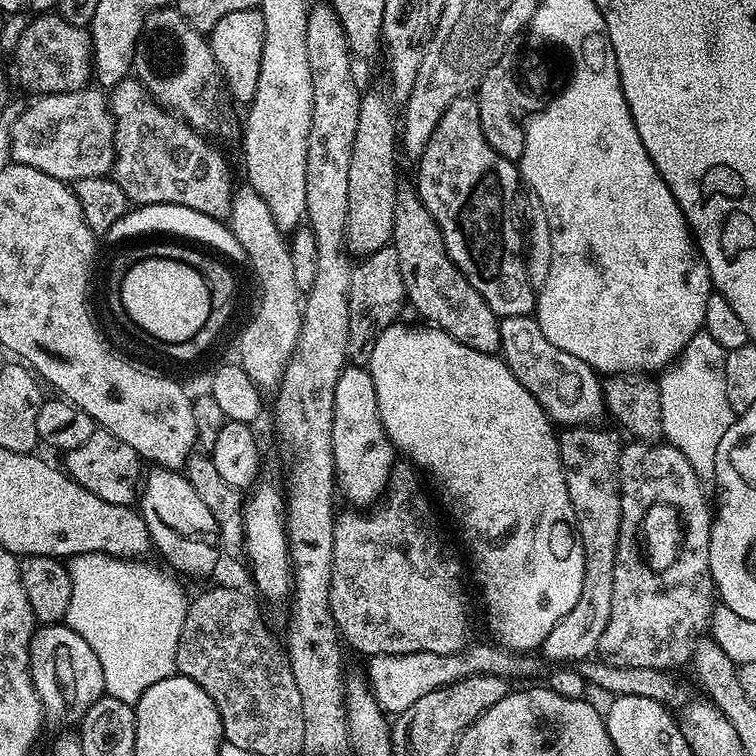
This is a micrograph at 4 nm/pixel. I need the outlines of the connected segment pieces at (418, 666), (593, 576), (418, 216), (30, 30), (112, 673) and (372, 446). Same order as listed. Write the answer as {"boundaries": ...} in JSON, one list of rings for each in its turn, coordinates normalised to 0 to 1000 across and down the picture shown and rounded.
{"boundaries":[[[[627,849],[601,865],[554,861],[550,865],[491,868],[483,877],[485,881],[481,897],[487,901],[487,909],[495,917],[503,937],[515,946],[525,947],[532,939],[540,939],[553,929],[560,919],[614,897],[643,890],[653,896],[680,899],[680,897],[701,894],[708,889],[708,878],[698,873],[701,870],[694,864],[675,861],[651,849],[644,851]]],[[[751,563],[739,573],[741,610],[749,632],[749,653],[754,653],[757,671],[755,687],[759,689],[762,708],[770,722],[772,734],[772,774],[765,796],[759,796],[759,807],[749,812],[728,833],[720,845],[717,864],[735,881],[751,881],[758,876],[771,876],[790,866],[796,844],[796,833],[802,833],[802,823],[807,823],[807,795],[812,787],[812,738],[820,710],[820,638],[817,615],[823,591],[821,573],[808,571],[795,563]]],[[[530,242],[524,250],[516,327],[526,336],[526,357],[532,357],[538,401],[544,406],[546,402],[566,422],[562,425],[567,430],[595,442],[595,447],[611,452],[611,458],[622,458],[622,463],[652,468],[661,466],[663,419],[656,418],[648,405],[643,405],[643,394],[638,394],[638,389],[622,378],[611,357],[606,357],[590,331],[579,294],[574,294],[556,255],[544,242]]],[[[77,19],[44,20],[24,50],[19,73],[28,108],[37,116],[49,116],[53,124],[103,120],[118,115],[124,101],[118,38],[98,34]]],[[[139,730],[97,735],[89,742],[90,758],[95,766],[95,790],[83,824],[98,833],[98,839],[114,844],[119,860],[130,865],[130,876],[135,876],[139,917],[176,934],[185,927],[188,918],[193,918],[193,913],[198,913],[198,907],[204,907],[204,902],[214,902],[214,897],[234,893],[235,844],[241,844],[241,823],[246,823],[246,807],[251,798],[250,790],[243,790],[243,783],[238,779],[237,766],[201,746],[190,745],[196,743],[180,738],[142,735]]],[[[458,484],[451,492],[447,500],[447,511],[442,511],[442,558],[439,560],[439,599],[442,601],[442,622],[444,623],[444,644],[455,656],[462,661],[462,668],[470,669],[472,673],[481,675],[488,669],[497,665],[508,653],[508,647],[513,643],[513,628],[519,624],[519,616],[521,612],[521,594],[517,587],[513,586],[513,577],[508,571],[505,563],[505,556],[500,548],[500,526],[495,521],[495,505],[492,504],[492,496],[487,492],[485,485],[481,484]]]]}

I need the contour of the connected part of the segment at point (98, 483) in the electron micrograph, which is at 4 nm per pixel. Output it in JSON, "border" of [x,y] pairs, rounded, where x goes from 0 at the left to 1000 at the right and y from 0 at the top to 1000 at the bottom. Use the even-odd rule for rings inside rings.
{"border":[[[130,569],[119,574],[118,582],[103,595],[83,599],[83,623],[89,624],[93,634],[103,638],[119,653],[130,653],[140,664],[173,668],[181,660],[188,646],[188,610],[177,590],[167,590],[161,579],[151,579],[151,574]]]}

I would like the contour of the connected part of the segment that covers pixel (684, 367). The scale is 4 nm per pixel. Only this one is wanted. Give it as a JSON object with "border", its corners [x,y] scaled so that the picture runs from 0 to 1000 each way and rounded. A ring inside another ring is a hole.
{"border":[[[927,437],[922,444],[913,447],[913,452],[907,452],[899,470],[877,488],[870,503],[876,521],[877,581],[882,586],[890,587],[897,595],[902,595],[902,601],[907,601],[907,611],[913,611],[913,616],[918,616],[918,627],[929,638],[946,636],[944,606],[950,606],[950,585],[955,585],[960,569],[966,569],[971,554],[966,529],[960,526],[959,470],[960,462],[950,458],[950,452],[944,452],[944,447],[939,447],[935,439]]]}

